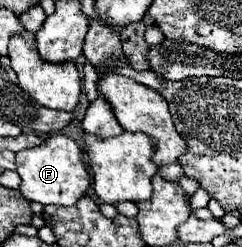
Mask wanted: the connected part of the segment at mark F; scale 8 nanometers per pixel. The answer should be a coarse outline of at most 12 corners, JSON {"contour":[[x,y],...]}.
{"contour":[[65,134],[17,152],[23,198],[73,206],[91,182]]}

